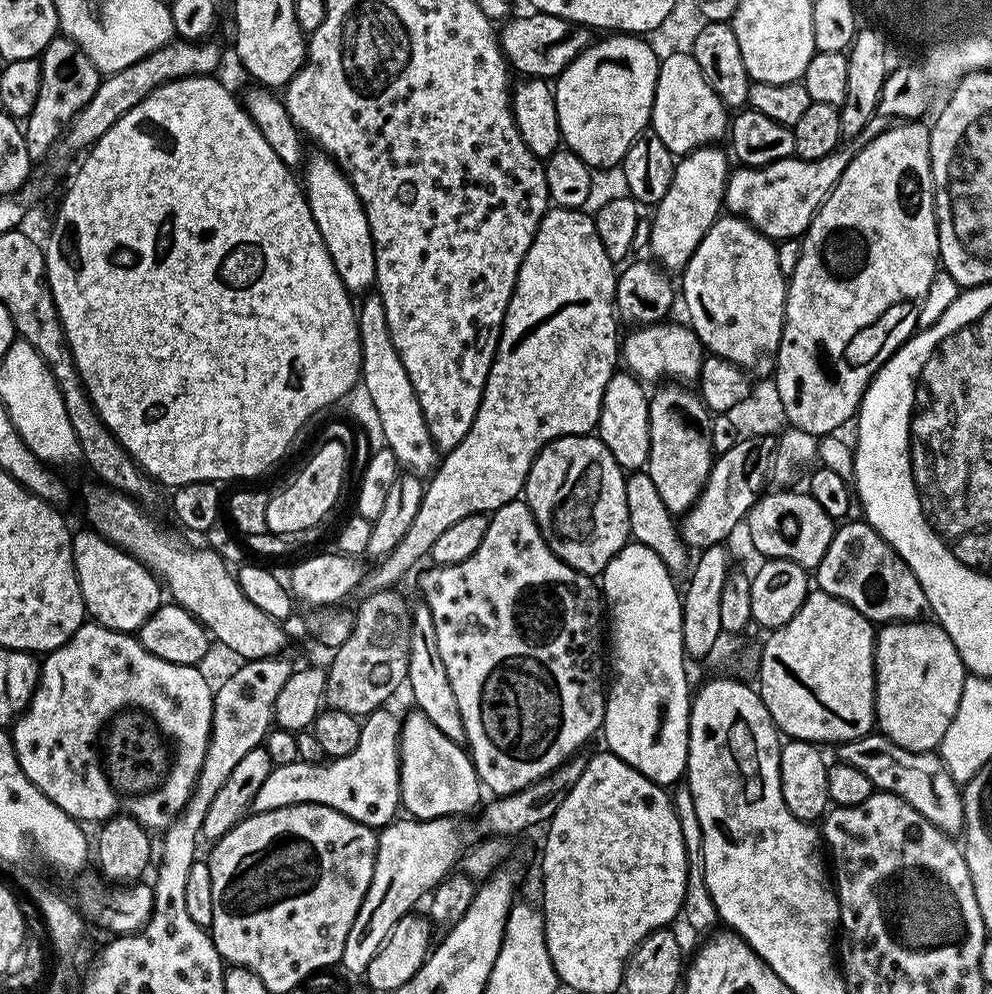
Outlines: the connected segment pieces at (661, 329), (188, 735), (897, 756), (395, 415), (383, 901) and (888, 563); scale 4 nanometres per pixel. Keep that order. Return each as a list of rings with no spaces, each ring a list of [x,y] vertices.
[[[672,323],[636,326],[629,331],[632,333],[625,340],[623,337],[622,360],[623,363],[624,360],[628,363],[625,364],[627,371],[631,372],[637,380],[649,382],[648,380],[661,379],[660,381],[688,382],[684,380],[695,381],[699,377],[706,349],[691,327],[683,323],[682,325]]]
[[[85,622],[80,625],[78,631],[62,646],[58,646],[52,652],[43,657],[40,664],[40,682],[32,691],[32,697],[24,713],[16,717],[10,728],[12,745],[18,758],[18,766],[22,766],[22,774],[30,778],[54,806],[66,810],[75,820],[87,822],[96,820],[103,822],[111,820],[113,816],[126,815],[135,818],[149,830],[163,830],[175,820],[176,815],[186,806],[186,802],[192,797],[194,786],[198,782],[198,774],[202,770],[202,762],[206,758],[208,742],[212,739],[212,697],[213,685],[208,685],[206,677],[200,673],[199,667],[191,664],[175,664],[166,662],[154,654],[150,654],[140,644],[135,635],[127,632],[119,632],[113,628],[107,628],[95,622]]]
[[[879,734],[843,741],[838,751],[839,763],[862,770],[862,774],[870,778],[873,789],[894,794],[902,798],[902,802],[910,802],[910,806],[914,806],[926,822],[934,822],[938,830],[949,834],[963,833],[964,793],[936,752],[906,750]]]
[[[372,290],[358,304],[358,319],[360,321],[360,375],[366,389],[370,390],[371,401],[378,410],[379,421],[382,422],[386,447],[396,455],[397,465],[401,469],[414,472],[424,478],[437,467],[438,449],[426,430],[426,418],[422,418],[422,406],[418,406],[418,398],[414,394],[414,386],[406,374],[400,361],[398,350],[390,338],[390,326],[386,326],[386,310],[382,306],[379,291]]]
[[[405,819],[393,821],[377,835],[374,876],[354,925],[346,934],[340,959],[341,969],[354,976],[363,977],[367,973],[370,959],[384,944],[390,930],[411,913],[411,907],[423,895],[431,893],[455,869],[453,866],[460,858],[459,853],[456,854],[460,832],[453,819]]]
[[[863,519],[851,520],[841,523],[832,535],[826,554],[822,554],[822,562],[814,569],[815,587],[854,606],[854,610],[858,610],[866,619],[880,626],[921,619],[929,611],[928,599],[918,578],[914,578],[914,570],[906,566],[903,558],[889,546],[886,538],[882,538],[882,534],[878,534],[878,530],[874,530]]]

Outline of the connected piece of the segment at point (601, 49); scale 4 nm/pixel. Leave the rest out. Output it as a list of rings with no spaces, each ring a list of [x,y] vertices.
[[[608,34],[605,40],[597,39],[588,45],[588,48],[578,58],[574,58],[574,62],[570,62],[570,66],[566,66],[566,70],[562,70],[559,76],[554,80],[554,91],[556,93],[556,113],[558,114],[558,126],[560,127],[560,138],[563,147],[568,148],[574,154],[578,154],[578,158],[582,158],[582,162],[586,162],[589,168],[599,170],[599,168],[612,168],[623,161],[626,150],[630,150],[630,146],[634,142],[634,138],[638,138],[638,134],[642,134],[649,127],[652,119],[652,107],[654,106],[654,90],[658,82],[658,70],[660,69],[661,57],[656,56],[656,52],[647,44],[647,39],[641,38],[636,34]]]

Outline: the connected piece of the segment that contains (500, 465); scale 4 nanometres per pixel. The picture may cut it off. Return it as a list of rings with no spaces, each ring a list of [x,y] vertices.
[[[549,207],[544,213],[542,222],[534,234],[534,242],[530,242],[530,250],[526,250],[526,258],[522,258],[522,266],[518,270],[516,285],[512,291],[512,297],[508,303],[508,309],[504,315],[504,329],[500,331],[500,341],[496,347],[496,356],[492,359],[490,374],[486,378],[484,387],[484,397],[478,406],[478,414],[462,442],[454,450],[443,453],[438,467],[431,473],[424,489],[422,506],[418,506],[418,515],[410,525],[410,530],[406,530],[406,535],[402,537],[402,542],[394,546],[388,555],[379,561],[376,569],[365,573],[360,579],[358,589],[361,597],[369,596],[375,592],[386,592],[397,587],[396,583],[419,562],[420,559],[427,557],[434,546],[434,538],[442,535],[442,530],[454,526],[454,522],[462,522],[462,518],[470,518],[470,514],[491,514],[496,512],[506,502],[517,499],[523,493],[524,483],[530,474],[530,466],[534,462],[537,454],[545,448],[551,440],[557,440],[563,436],[587,436],[600,423],[600,411],[602,410],[602,394],[606,394],[606,382],[610,382],[612,373],[618,368],[618,336],[616,340],[616,278],[618,275],[617,265],[606,254],[602,247],[602,238],[598,238],[596,221],[591,215],[587,216],[587,211],[579,208],[557,208]]]

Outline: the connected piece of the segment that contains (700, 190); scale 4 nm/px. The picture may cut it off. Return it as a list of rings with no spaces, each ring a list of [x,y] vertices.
[[[720,146],[699,148],[679,157],[670,190],[666,198],[655,205],[652,228],[647,229],[647,247],[652,248],[651,259],[665,270],[682,270],[690,262],[698,242],[710,230],[710,226],[721,215],[724,208],[724,191],[730,175],[730,156]]]

